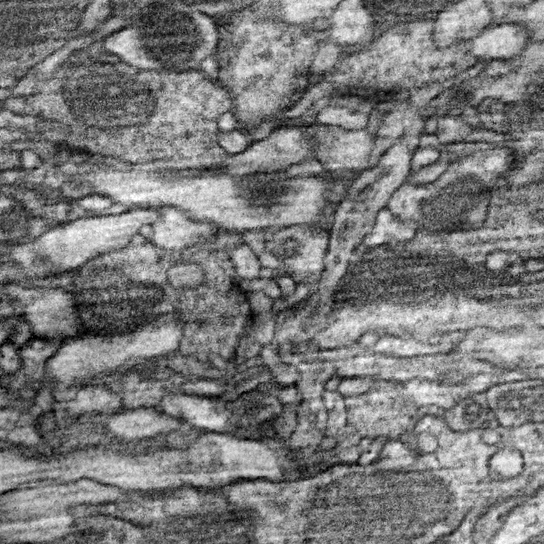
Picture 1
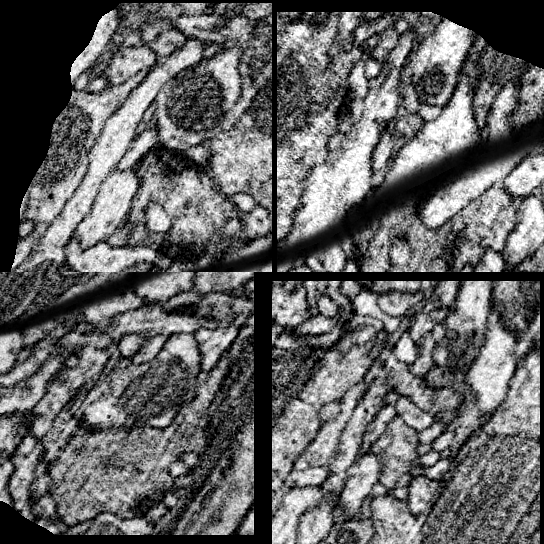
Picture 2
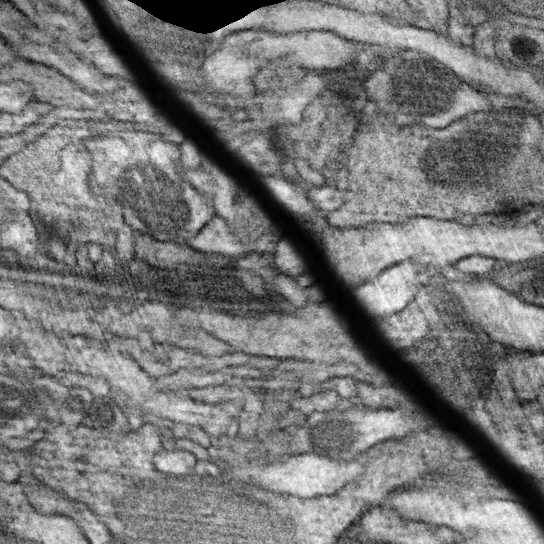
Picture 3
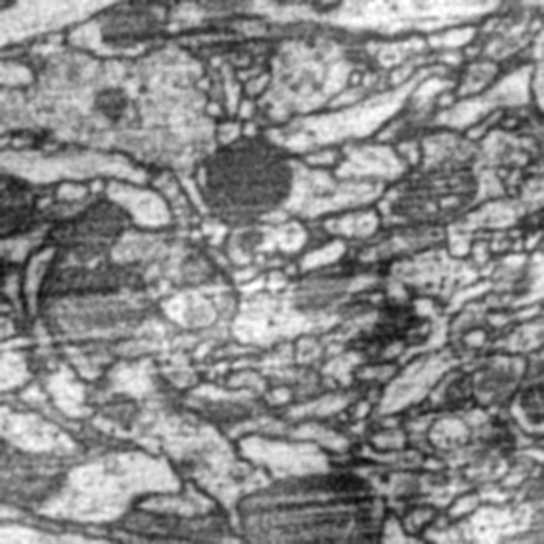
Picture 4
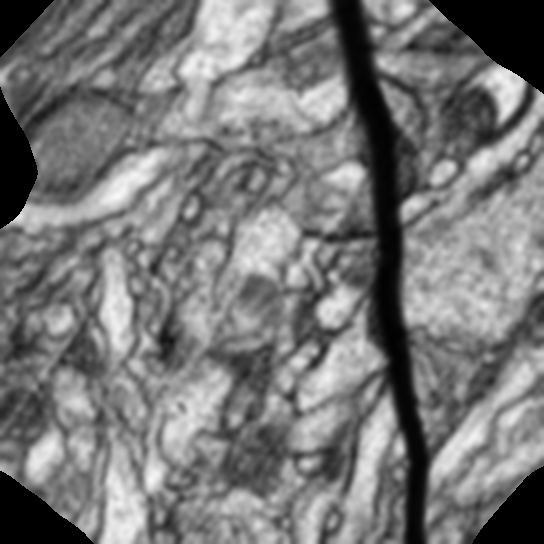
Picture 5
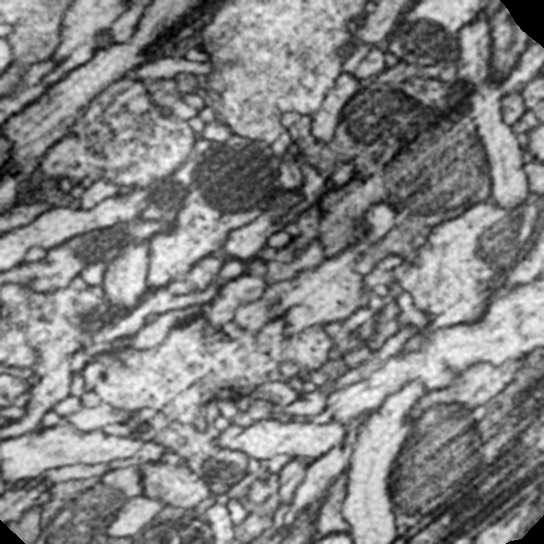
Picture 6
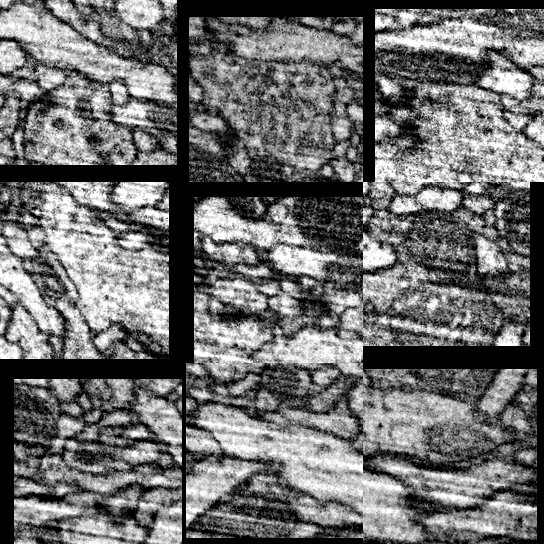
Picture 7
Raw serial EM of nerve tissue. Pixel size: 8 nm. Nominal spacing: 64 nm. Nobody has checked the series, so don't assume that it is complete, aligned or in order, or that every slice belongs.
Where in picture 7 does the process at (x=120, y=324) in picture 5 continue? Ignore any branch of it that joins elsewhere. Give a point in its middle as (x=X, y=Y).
(x=164, y=419)

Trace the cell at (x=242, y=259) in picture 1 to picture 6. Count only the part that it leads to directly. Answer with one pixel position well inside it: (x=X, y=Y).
(x=291, y=179)

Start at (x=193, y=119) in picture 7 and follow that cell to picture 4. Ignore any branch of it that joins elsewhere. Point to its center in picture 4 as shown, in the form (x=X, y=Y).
(x=354, y=94)

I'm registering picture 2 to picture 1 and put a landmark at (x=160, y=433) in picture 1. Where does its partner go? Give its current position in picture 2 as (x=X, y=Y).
(x=523, y=265)

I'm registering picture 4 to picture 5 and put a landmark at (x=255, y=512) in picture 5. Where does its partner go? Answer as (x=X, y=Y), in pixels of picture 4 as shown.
(x=484, y=164)

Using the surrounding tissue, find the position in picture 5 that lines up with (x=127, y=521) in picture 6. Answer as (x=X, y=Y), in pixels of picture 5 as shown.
(x=42, y=453)

